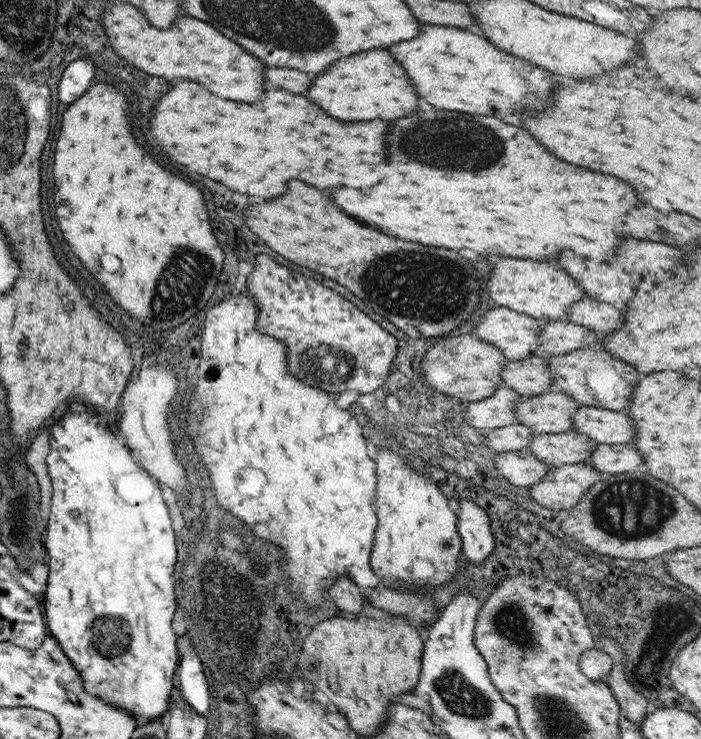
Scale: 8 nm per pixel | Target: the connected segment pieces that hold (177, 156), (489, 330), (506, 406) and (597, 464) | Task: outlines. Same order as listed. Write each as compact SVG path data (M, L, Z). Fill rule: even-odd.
M179 82L159 98L151 116L151 136L175 164L183 164L185 170L193 170L201 176L217 180L227 188L247 196L279 196L285 192L287 180L291 178L307 182L311 186L317 184L317 188L337 188L349 184L357 172L369 172L375 166L385 164L387 156L383 144L387 132L385 120L339 122L327 118L327 114L305 96L295 96L285 90L263 92L257 104L243 104L221 100L207 92L205 86L201 88L201 84Z
M493 306L481 315L471 334L495 346L506 360L516 361L540 353L539 333L543 322L505 307Z
M501 386L481 402L473 402L465 408L465 420L477 428L501 428L516 420L513 408L521 399L518 392Z
M629 443L597 444L586 462L603 474L629 473L643 464L643 458Z

